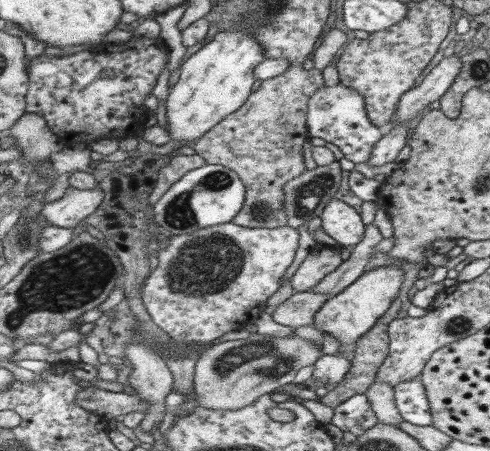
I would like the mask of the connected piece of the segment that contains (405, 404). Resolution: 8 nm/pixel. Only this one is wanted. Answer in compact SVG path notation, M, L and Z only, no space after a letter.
M419 376L407 380L399 381L393 387L394 402L403 421L416 424L417 426L429 426L433 424L431 417L432 409L430 400L425 391L425 385L421 383Z

